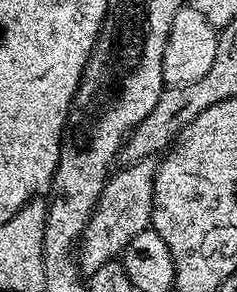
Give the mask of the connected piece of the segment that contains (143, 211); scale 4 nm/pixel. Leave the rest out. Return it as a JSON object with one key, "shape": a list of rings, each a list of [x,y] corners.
{"shape":[[[143,158],[120,168],[121,171],[118,169],[110,173],[97,201],[97,207],[81,233],[79,265],[82,275],[93,274],[95,268],[103,268],[103,264],[114,261],[126,244],[139,236],[139,232],[150,229],[153,220],[153,177],[157,171],[157,162],[153,158]]]}

